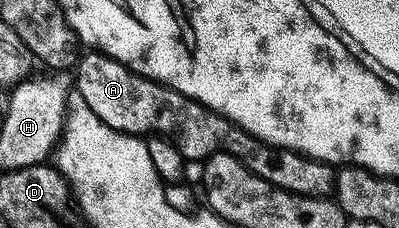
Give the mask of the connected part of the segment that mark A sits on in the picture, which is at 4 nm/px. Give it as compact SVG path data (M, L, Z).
M88 52L75 67L74 90L90 104L90 112L110 128L123 134L159 136L168 139L189 163L203 163L215 154L229 154L241 162L251 174L291 194L307 198L327 198L336 189L336 170L327 162L308 158L297 150L287 150L263 142L241 126L235 126L223 114L203 106L195 98L187 98L177 90L135 74L118 60L99 52Z

